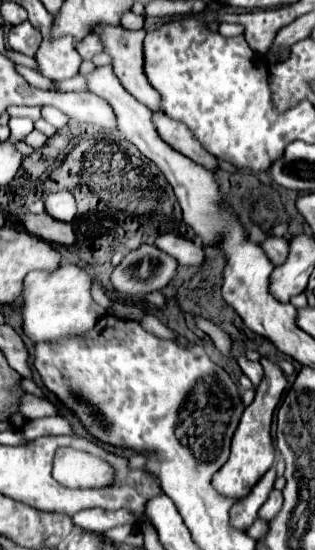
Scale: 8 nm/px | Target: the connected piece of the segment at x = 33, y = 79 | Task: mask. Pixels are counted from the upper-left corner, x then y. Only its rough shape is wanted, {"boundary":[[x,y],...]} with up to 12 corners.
{"boundary":[[16,64],[18,73],[30,85],[42,90],[53,89],[52,80],[31,68]]}

